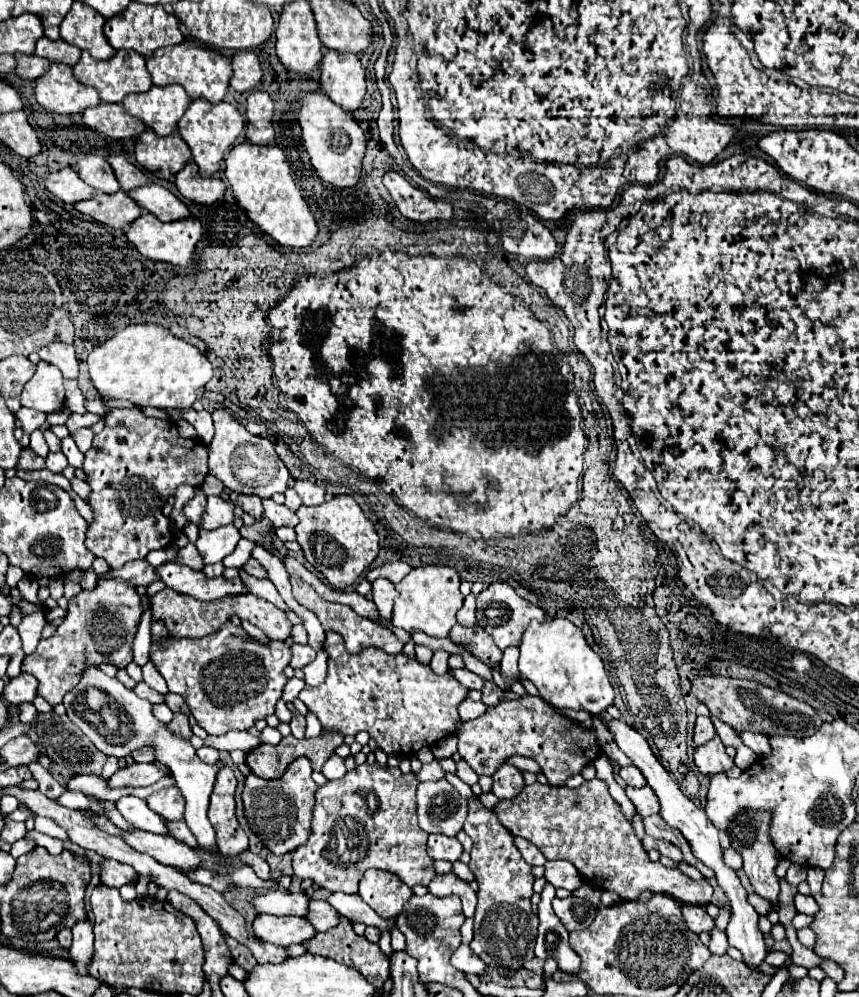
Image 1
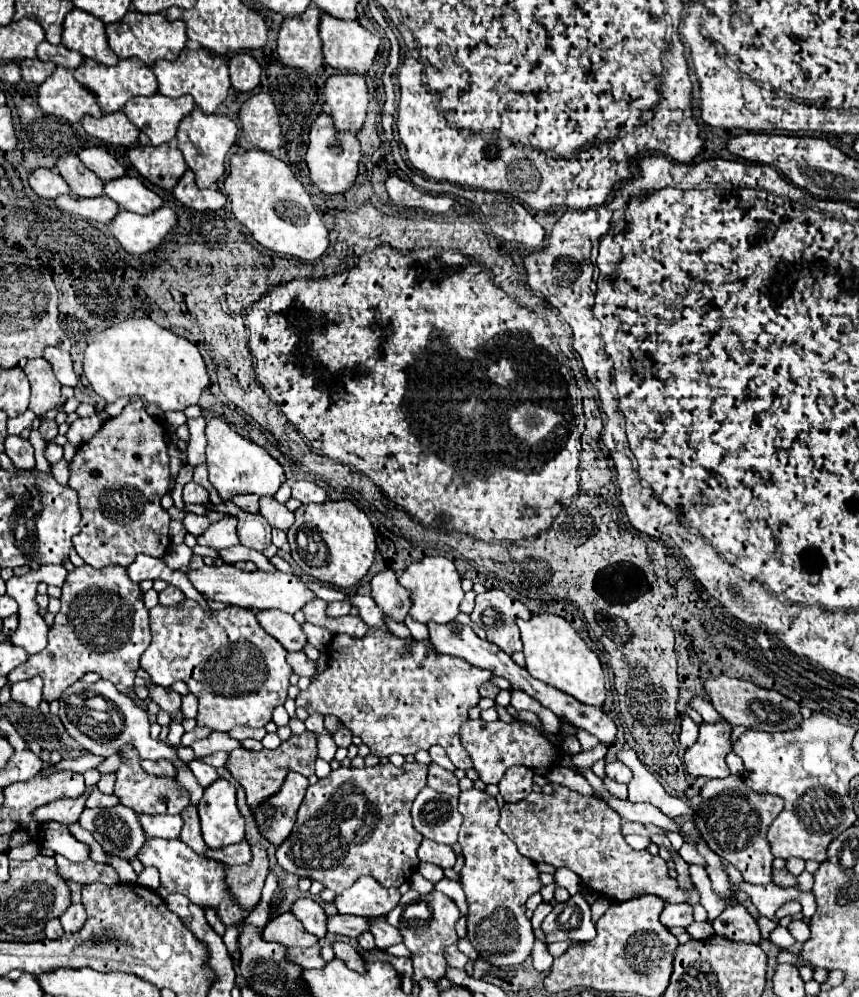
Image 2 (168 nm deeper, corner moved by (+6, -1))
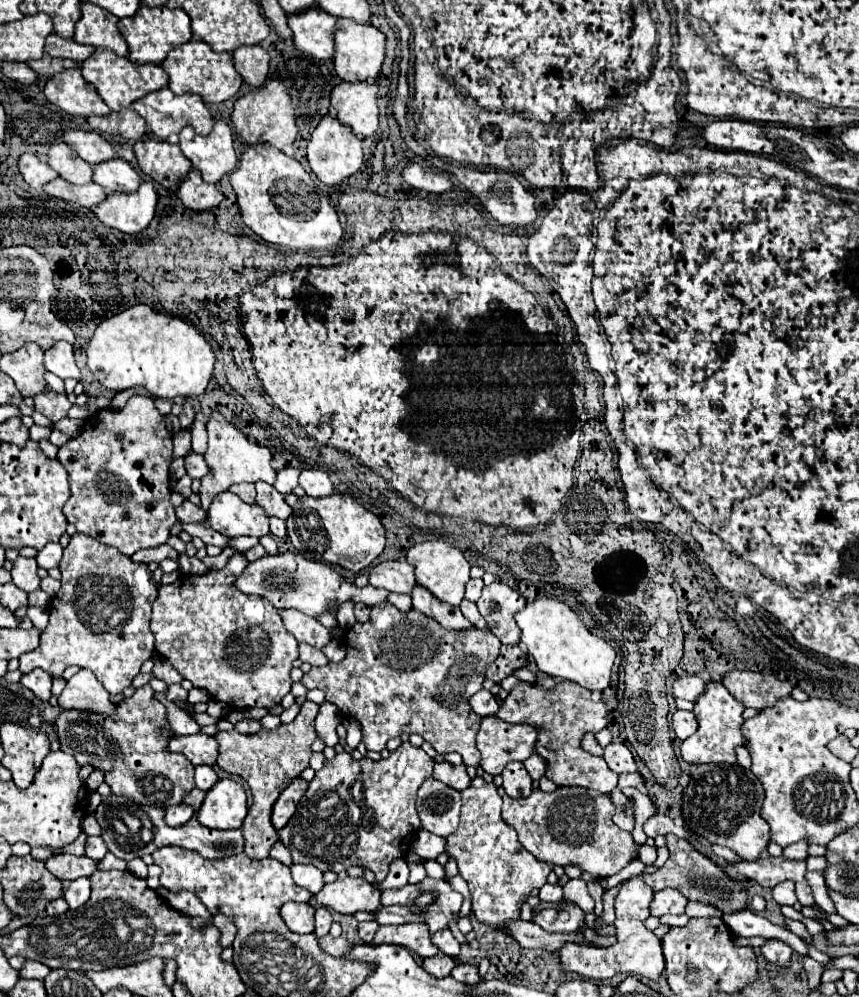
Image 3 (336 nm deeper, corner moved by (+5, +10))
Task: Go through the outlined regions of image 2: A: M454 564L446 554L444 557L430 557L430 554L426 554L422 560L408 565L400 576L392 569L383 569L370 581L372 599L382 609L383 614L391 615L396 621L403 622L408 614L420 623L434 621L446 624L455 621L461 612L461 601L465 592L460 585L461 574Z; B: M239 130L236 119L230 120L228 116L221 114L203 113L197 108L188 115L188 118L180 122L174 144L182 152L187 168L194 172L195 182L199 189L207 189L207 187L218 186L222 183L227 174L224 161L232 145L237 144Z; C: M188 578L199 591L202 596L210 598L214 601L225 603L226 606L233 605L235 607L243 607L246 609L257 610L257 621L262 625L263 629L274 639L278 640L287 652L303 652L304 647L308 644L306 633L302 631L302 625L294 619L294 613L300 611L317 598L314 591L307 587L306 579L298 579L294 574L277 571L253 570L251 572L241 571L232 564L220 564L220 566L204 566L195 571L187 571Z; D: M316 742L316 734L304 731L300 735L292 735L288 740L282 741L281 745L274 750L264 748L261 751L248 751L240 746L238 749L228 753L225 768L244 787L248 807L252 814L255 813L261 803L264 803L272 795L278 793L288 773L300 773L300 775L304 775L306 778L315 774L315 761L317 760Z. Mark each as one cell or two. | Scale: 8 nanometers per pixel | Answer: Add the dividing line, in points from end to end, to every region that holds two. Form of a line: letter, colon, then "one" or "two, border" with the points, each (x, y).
A: two, border (398, 576), (398, 582), (410, 594), (412, 600), (409, 613)
B: one
C: two, border (257, 611), (276, 608), (292, 615)
D: one

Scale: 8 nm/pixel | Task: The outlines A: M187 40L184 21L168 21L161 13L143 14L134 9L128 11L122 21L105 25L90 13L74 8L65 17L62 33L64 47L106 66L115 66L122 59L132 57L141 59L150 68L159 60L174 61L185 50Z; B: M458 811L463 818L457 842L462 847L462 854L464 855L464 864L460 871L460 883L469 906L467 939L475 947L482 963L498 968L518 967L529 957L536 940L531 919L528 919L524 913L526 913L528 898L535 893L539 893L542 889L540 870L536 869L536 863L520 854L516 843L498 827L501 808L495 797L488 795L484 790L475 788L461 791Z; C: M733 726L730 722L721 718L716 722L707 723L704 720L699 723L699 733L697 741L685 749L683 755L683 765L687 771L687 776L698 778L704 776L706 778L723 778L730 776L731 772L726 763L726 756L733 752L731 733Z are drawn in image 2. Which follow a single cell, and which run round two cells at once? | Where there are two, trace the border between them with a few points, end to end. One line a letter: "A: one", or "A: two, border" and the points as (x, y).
A: two, border (105, 25), (105, 34), (109, 47), (121, 59)
B: one
C: one

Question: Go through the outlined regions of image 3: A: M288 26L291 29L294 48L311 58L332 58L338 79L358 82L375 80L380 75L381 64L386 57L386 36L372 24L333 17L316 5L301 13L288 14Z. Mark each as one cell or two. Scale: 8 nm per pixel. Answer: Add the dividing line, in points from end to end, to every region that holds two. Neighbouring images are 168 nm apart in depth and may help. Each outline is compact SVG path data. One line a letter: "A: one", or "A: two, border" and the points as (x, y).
A: two, border (337, 17), (333, 30), (332, 57)

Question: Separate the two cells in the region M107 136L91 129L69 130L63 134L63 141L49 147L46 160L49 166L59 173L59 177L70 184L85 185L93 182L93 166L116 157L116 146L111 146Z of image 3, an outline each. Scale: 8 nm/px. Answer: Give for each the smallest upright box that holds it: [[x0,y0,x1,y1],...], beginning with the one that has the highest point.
[[63,129,116,166],[46,142,93,185]]

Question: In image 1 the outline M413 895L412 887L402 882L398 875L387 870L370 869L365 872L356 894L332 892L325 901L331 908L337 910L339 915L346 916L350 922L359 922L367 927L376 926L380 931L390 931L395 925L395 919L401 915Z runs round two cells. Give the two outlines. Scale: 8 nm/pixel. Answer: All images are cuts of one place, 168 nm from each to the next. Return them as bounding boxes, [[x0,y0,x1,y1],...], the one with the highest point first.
[[358,869,414,919],[325,892,395,931]]

